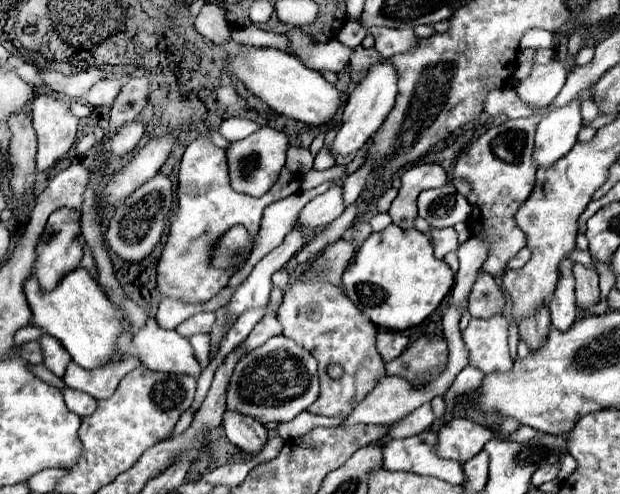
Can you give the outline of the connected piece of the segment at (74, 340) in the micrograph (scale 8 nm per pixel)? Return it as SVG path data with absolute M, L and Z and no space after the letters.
M84 267L68 273L68 277L64 277L56 289L52 289L52 293L40 293L40 285L36 285L30 275L24 283L24 295L32 309L34 325L42 327L44 333L56 337L76 365L94 369L100 363L112 361L116 339L122 333L122 321L118 317L118 309L108 301L104 291Z

